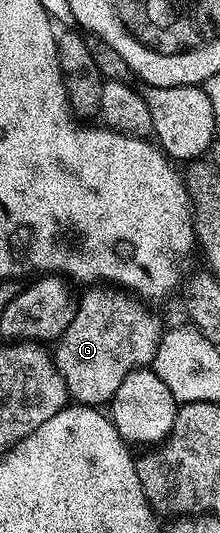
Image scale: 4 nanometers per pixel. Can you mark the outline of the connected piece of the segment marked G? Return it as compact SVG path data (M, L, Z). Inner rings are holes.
M92 285L87 288L88 291L78 299L78 306L74 313L74 321L70 321L70 325L65 329L63 335L58 340L60 348L54 351L57 369L64 375L65 383L68 386L69 396L77 404L80 405L104 405L112 400L114 393L118 393L118 385L122 385L122 381L126 381L129 373L136 370L137 367L148 367L156 355L156 350L159 347L162 336L162 328L160 329L160 319L147 307L143 298L137 297L135 294L129 293L127 290L121 289L116 285Z

